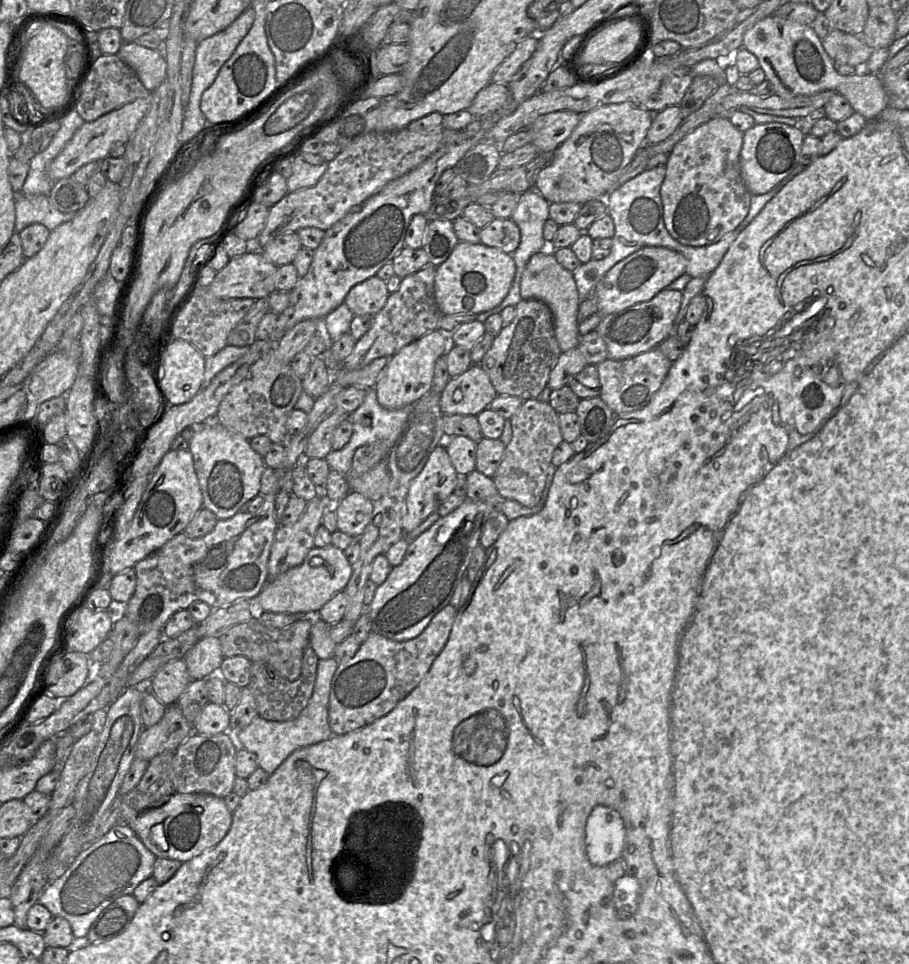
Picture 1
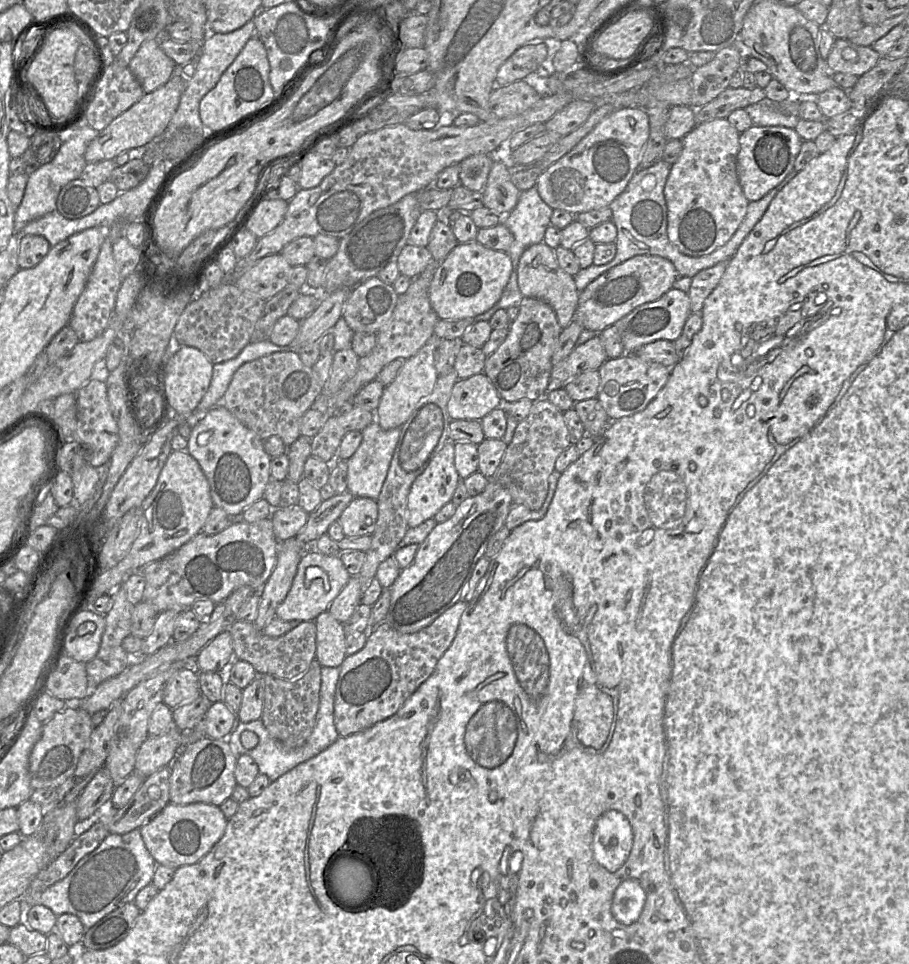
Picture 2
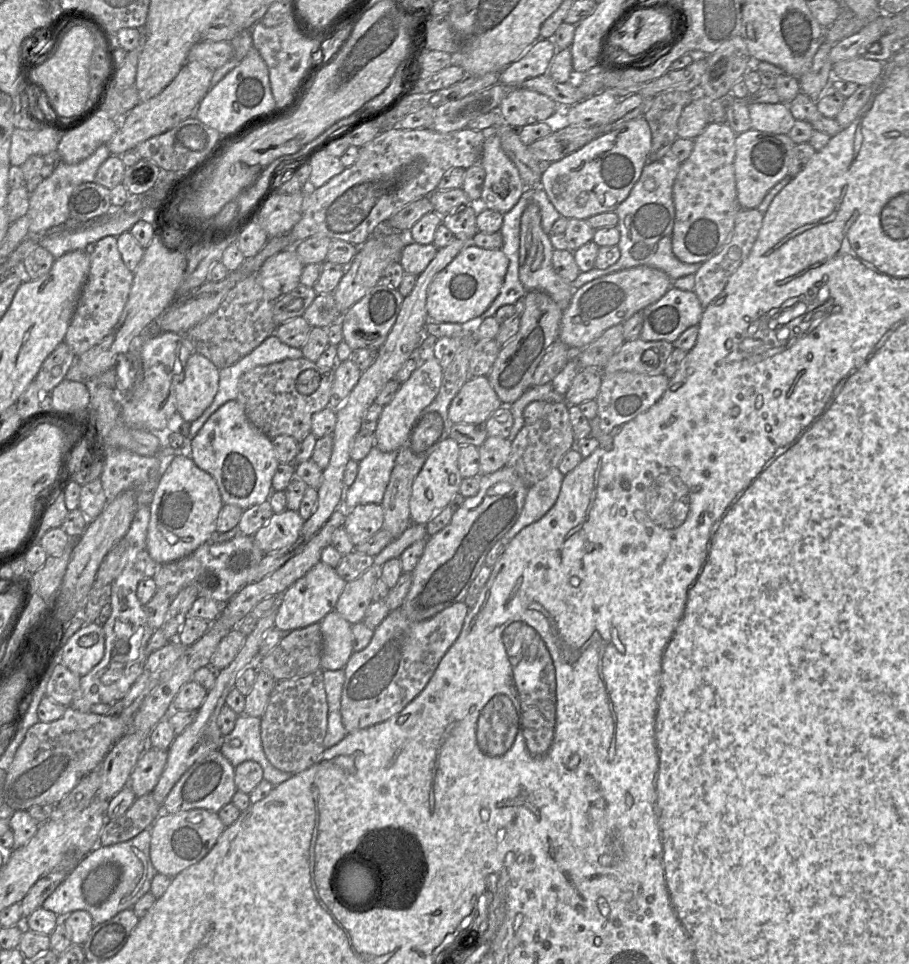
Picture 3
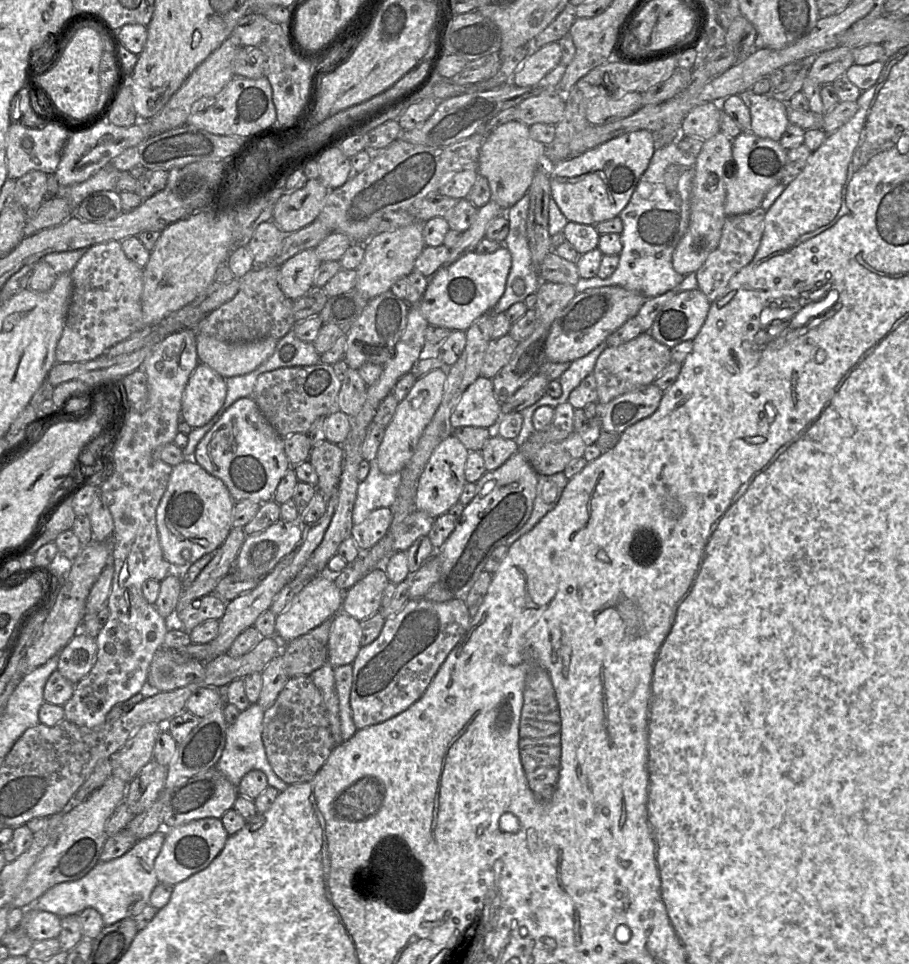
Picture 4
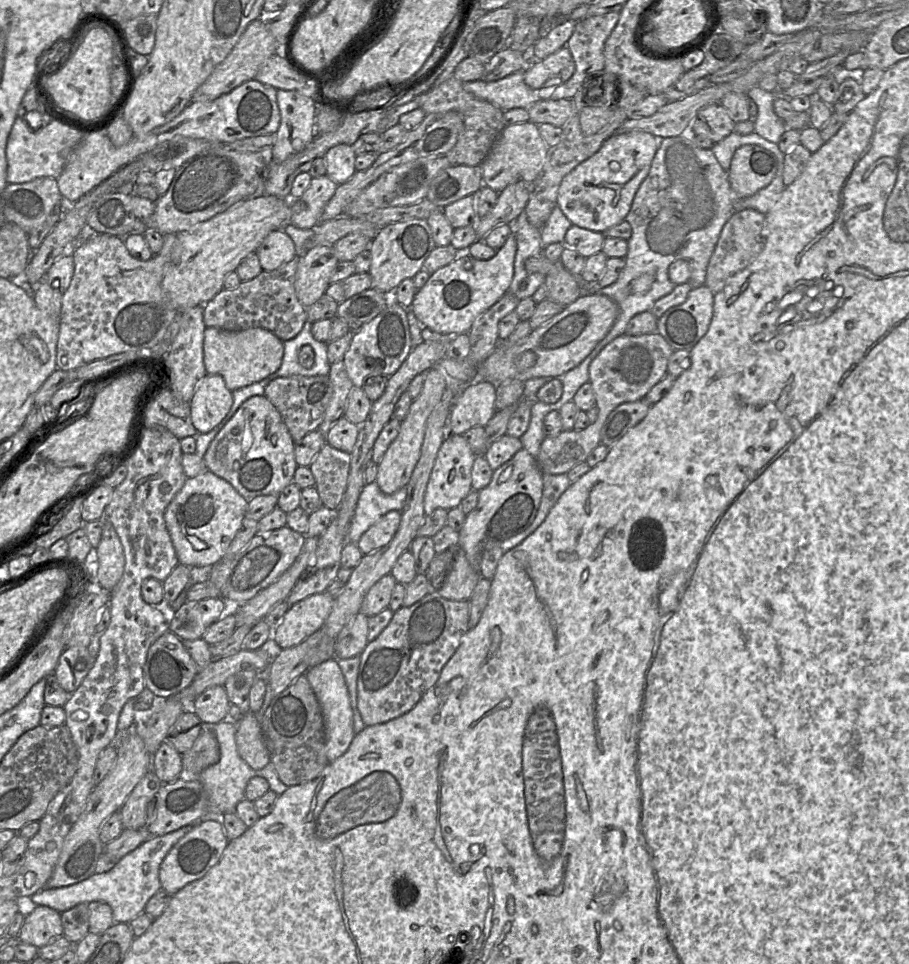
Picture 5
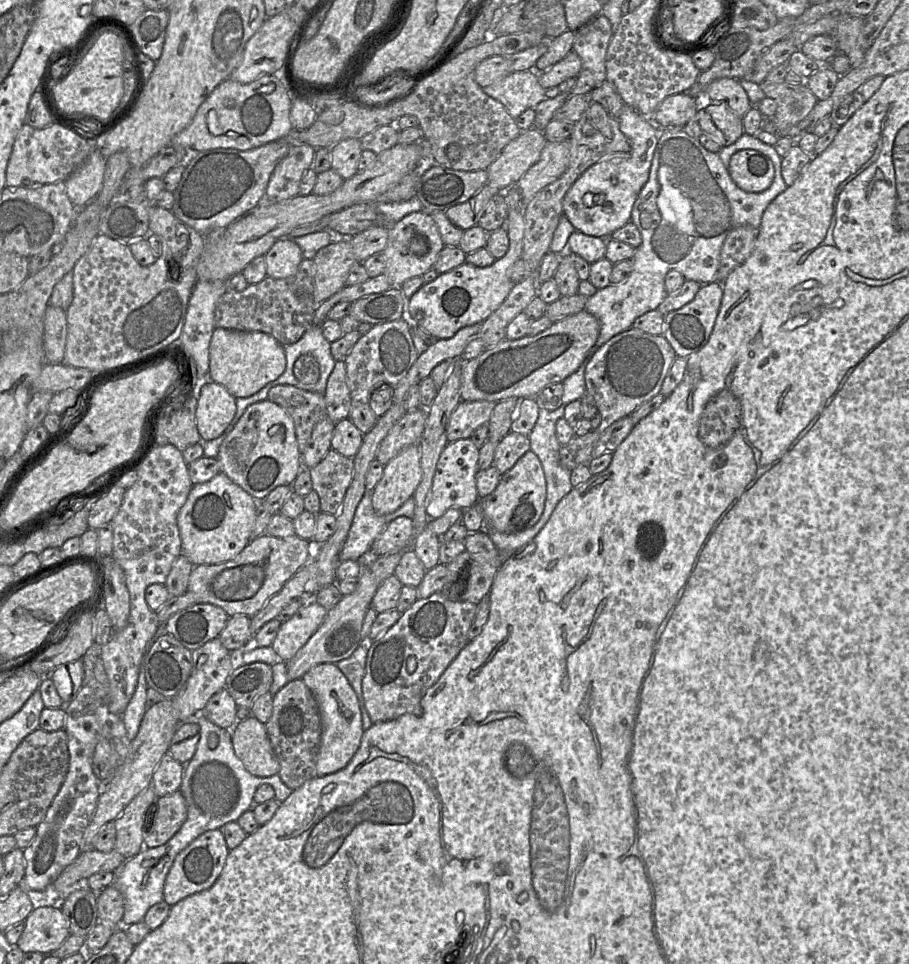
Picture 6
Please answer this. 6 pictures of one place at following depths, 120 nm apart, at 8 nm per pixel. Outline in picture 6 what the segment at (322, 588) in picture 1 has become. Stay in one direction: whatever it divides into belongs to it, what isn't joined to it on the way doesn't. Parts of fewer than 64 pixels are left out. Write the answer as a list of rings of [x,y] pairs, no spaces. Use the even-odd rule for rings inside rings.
[[[303,601],[304,604],[288,620],[281,623],[272,648],[283,662],[290,660],[317,631],[328,610],[315,601]]]

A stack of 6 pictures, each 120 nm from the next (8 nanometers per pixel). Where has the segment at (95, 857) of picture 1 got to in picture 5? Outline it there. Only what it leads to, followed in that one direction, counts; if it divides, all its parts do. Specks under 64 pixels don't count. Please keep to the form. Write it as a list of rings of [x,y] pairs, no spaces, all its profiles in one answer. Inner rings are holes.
[[[185,826],[162,836],[150,836],[135,850],[120,859],[110,871],[94,873],[89,878],[66,887],[42,889],[34,894],[25,906],[46,906],[61,914],[81,903],[102,901],[112,908],[115,923],[129,923],[143,913],[148,900],[160,890],[159,869],[163,859],[193,826]]]

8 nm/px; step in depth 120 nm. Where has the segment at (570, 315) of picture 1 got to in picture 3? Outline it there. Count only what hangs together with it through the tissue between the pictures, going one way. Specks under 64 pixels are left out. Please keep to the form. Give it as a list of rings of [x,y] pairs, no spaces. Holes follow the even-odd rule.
[[[529,204],[521,217],[520,248],[519,248],[519,279],[527,291],[547,293],[564,311],[570,304],[576,290],[561,278],[553,268],[554,248],[550,235],[545,233],[541,224],[541,213],[538,205]]]

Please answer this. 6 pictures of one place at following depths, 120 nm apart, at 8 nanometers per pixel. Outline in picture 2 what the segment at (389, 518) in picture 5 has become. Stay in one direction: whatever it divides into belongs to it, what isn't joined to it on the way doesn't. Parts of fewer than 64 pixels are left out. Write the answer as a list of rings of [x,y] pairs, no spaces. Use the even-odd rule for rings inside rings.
[[[354,497],[339,517],[346,536],[371,535],[378,518],[376,500],[367,497]]]

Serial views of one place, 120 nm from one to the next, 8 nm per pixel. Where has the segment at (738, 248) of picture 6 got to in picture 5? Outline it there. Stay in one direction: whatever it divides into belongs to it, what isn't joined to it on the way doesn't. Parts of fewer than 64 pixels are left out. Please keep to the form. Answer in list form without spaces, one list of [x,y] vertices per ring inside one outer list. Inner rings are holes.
[[[744,209],[736,212],[724,225],[706,271],[705,285],[715,294],[723,289],[728,280],[749,266],[765,245],[765,214]]]

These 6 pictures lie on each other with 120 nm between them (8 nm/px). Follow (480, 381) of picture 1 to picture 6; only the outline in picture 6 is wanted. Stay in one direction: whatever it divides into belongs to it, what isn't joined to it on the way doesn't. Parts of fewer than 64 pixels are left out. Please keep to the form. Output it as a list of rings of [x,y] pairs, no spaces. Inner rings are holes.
[[[461,400],[452,412],[447,426],[447,441],[469,438],[482,424],[488,423],[497,402]]]

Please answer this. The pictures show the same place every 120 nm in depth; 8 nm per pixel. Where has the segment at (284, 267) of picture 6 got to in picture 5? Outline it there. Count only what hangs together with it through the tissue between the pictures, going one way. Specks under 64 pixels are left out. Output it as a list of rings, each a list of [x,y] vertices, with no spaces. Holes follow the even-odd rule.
[[[283,231],[270,232],[256,250],[264,271],[273,271],[296,257],[293,240]]]

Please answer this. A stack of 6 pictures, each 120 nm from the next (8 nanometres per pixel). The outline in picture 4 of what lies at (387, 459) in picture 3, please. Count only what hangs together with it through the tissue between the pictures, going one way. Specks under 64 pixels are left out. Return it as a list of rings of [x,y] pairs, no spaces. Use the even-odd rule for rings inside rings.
[[[376,458],[369,461],[370,470],[367,477],[358,485],[354,503],[352,521],[360,524],[365,518],[378,508],[390,508],[393,505],[398,487],[401,482],[401,473],[384,474],[380,471]]]

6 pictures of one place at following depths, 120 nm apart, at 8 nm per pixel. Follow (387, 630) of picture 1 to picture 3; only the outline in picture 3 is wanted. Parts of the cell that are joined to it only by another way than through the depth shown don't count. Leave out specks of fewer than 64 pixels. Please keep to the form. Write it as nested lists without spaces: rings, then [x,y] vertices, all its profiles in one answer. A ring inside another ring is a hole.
[[[509,466],[480,476],[477,494],[465,498],[450,523],[427,537],[423,554],[411,571],[412,583],[401,605],[407,618],[422,621],[464,600],[490,549],[517,521],[527,492],[527,486]]]

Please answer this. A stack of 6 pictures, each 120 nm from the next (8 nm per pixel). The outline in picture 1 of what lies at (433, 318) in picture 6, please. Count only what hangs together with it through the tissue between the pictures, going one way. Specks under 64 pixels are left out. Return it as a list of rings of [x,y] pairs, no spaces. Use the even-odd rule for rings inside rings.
[[[461,242],[454,247],[450,256],[436,267],[434,293],[438,307],[443,315],[479,314],[498,306],[508,294],[516,272],[512,254],[482,243]]]

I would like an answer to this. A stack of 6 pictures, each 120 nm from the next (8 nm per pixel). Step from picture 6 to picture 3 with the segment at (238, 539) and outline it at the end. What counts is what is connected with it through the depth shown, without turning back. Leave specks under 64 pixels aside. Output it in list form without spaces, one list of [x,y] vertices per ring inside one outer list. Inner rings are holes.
[[[184,455],[174,457],[154,493],[150,506],[147,550],[159,564],[182,559],[208,542],[216,532],[216,522],[224,506],[215,479]]]

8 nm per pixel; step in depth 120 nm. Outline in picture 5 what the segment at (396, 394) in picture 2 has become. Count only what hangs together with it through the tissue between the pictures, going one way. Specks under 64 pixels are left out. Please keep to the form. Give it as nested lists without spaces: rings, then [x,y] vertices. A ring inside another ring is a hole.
[[[432,367],[426,372],[420,395],[413,400],[408,414],[401,421],[397,437],[390,444],[381,462],[378,464],[376,483],[383,493],[393,494],[408,484],[420,457],[427,419],[440,401],[445,389],[446,380],[444,374],[441,370]]]

